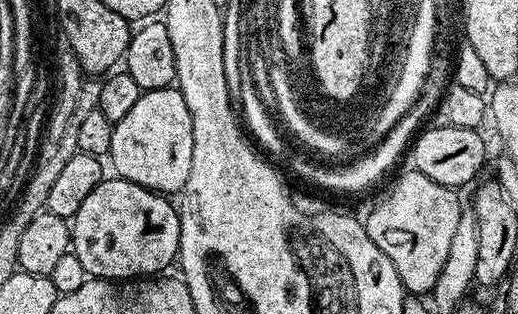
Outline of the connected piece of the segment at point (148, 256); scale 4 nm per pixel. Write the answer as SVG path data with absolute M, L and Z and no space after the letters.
M107 177L84 199L84 204L72 219L72 254L87 270L87 275L107 280L138 280L143 276L158 276L165 266L175 265L180 244L180 220L167 195L149 190L127 178Z

